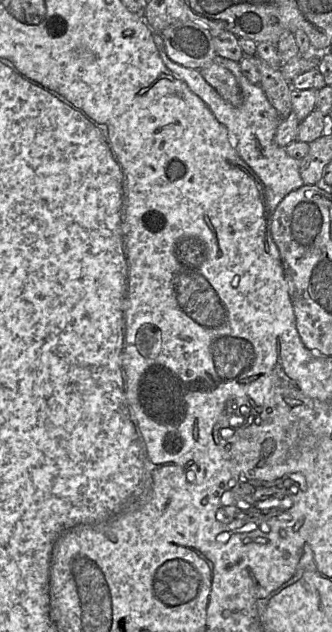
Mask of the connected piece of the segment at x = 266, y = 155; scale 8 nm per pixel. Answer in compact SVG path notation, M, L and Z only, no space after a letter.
M153 32L153 39L164 65L183 80L189 89L207 105L215 118L227 128L231 146L263 183L266 201L270 209L274 211L285 196L291 191L300 188L305 183L300 175L300 160L290 157L286 153L285 147L280 147L274 141L277 127L282 121L282 118L278 111L269 103L260 85L249 82L242 74L238 62L220 57L216 54L214 62L233 73L244 95L243 103L240 106L233 106L224 100L206 82L199 70L184 67L170 59L166 53L164 40L160 33Z

